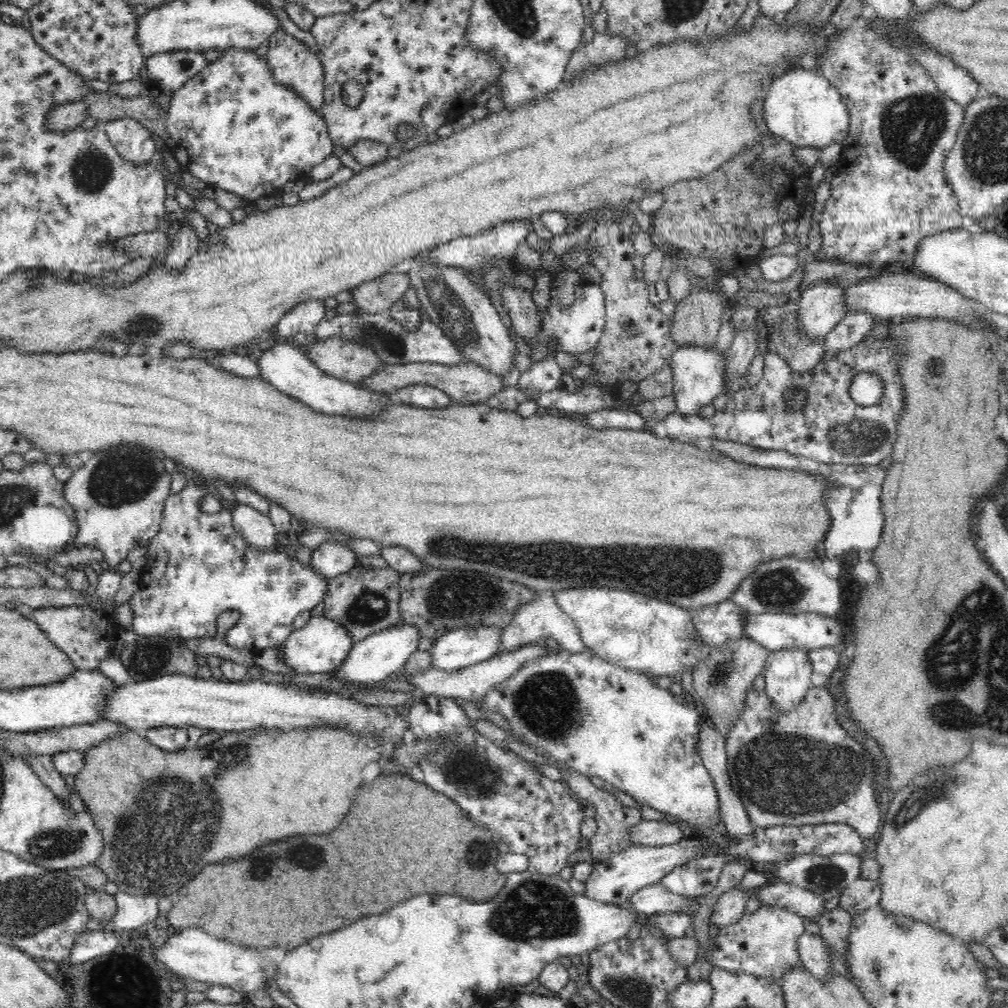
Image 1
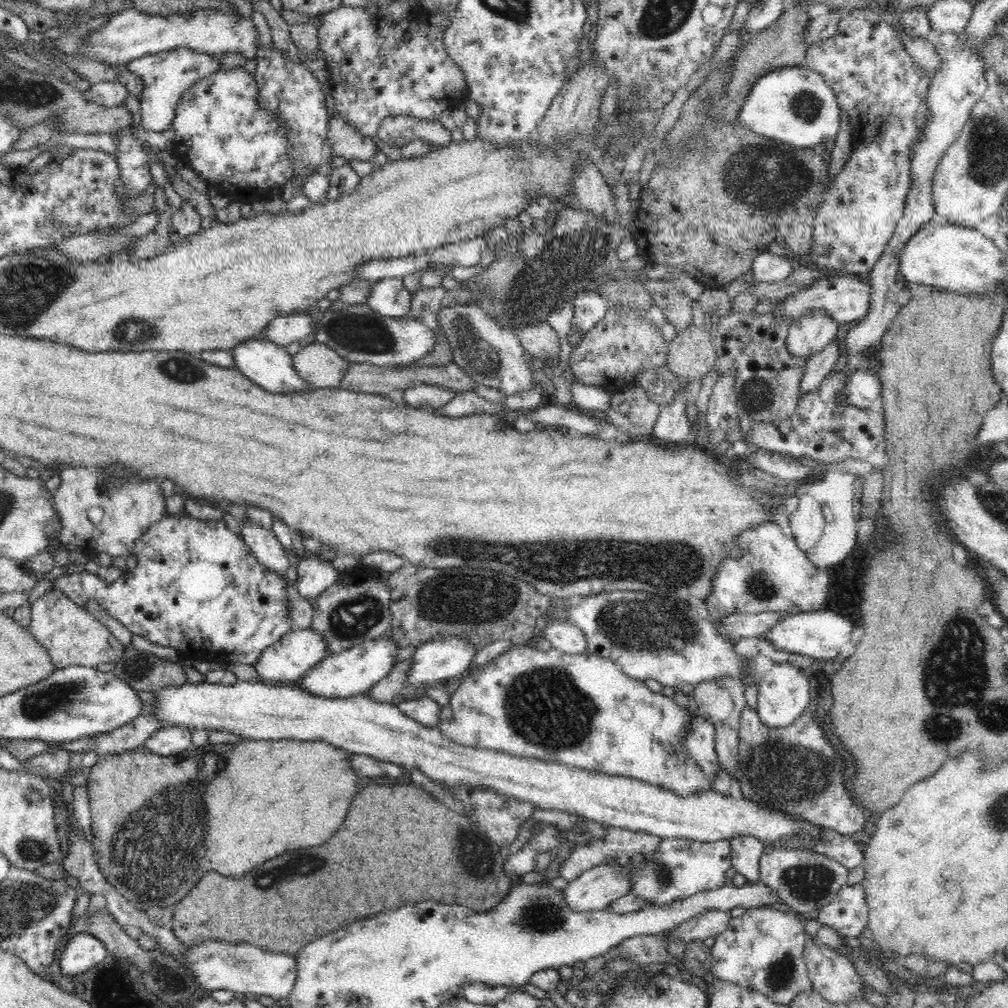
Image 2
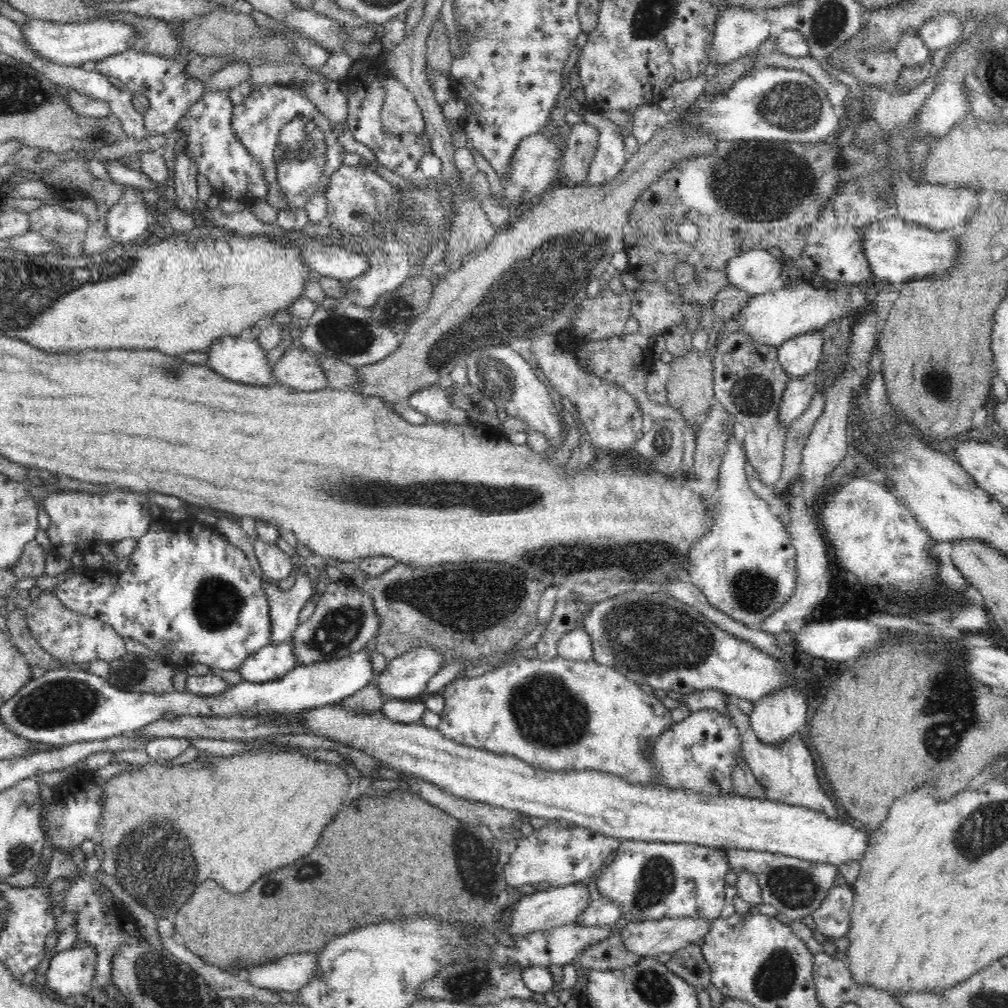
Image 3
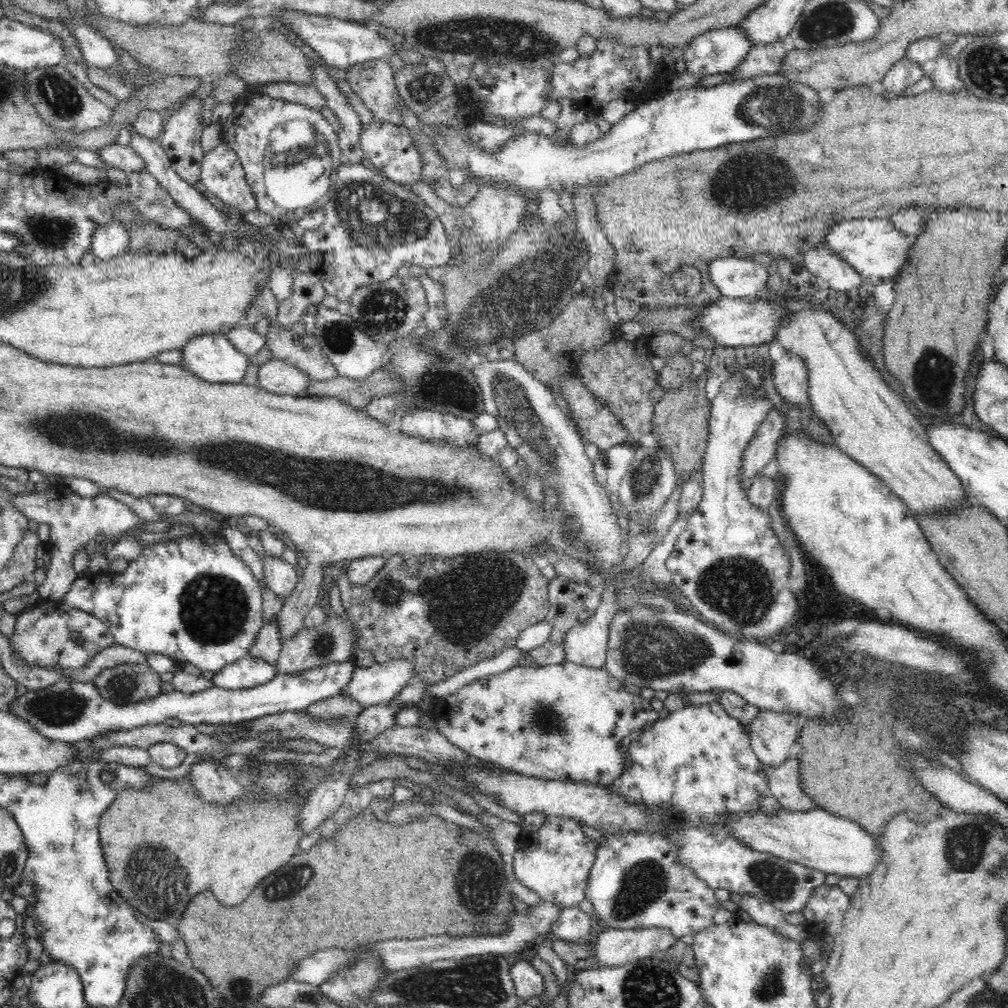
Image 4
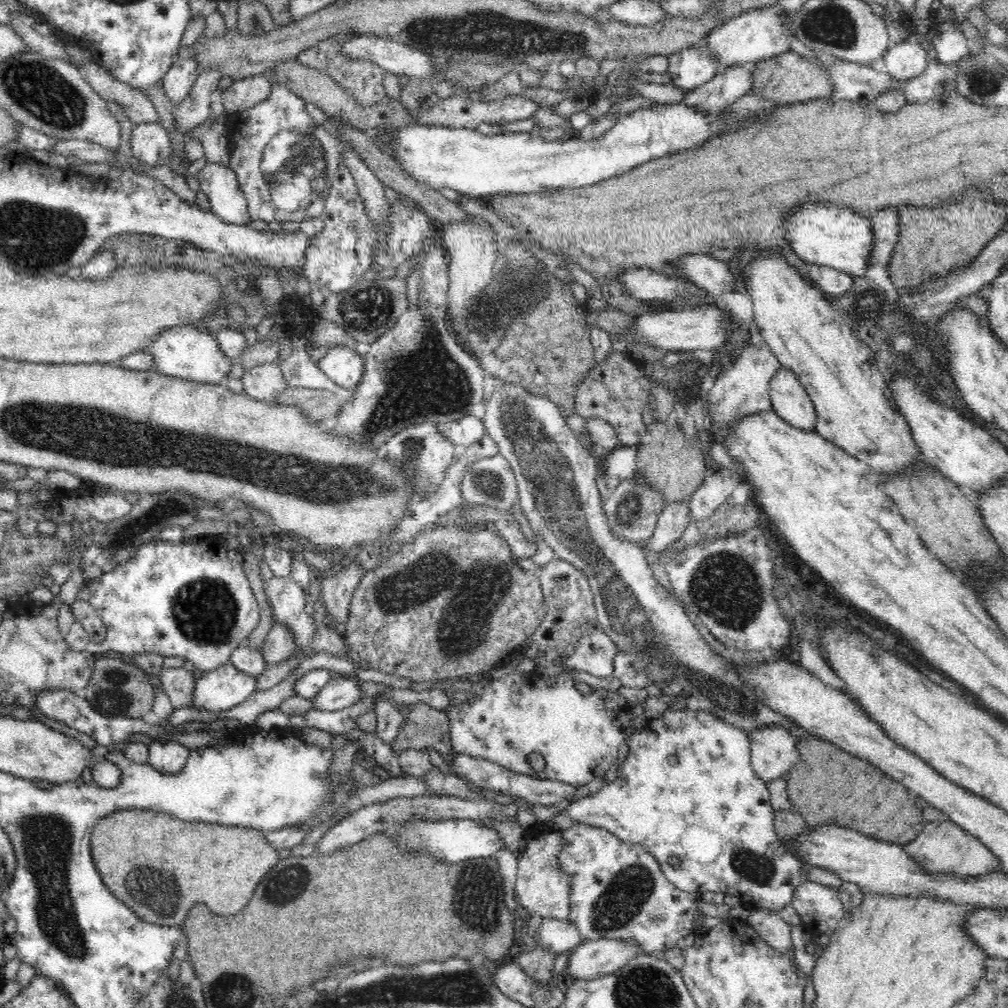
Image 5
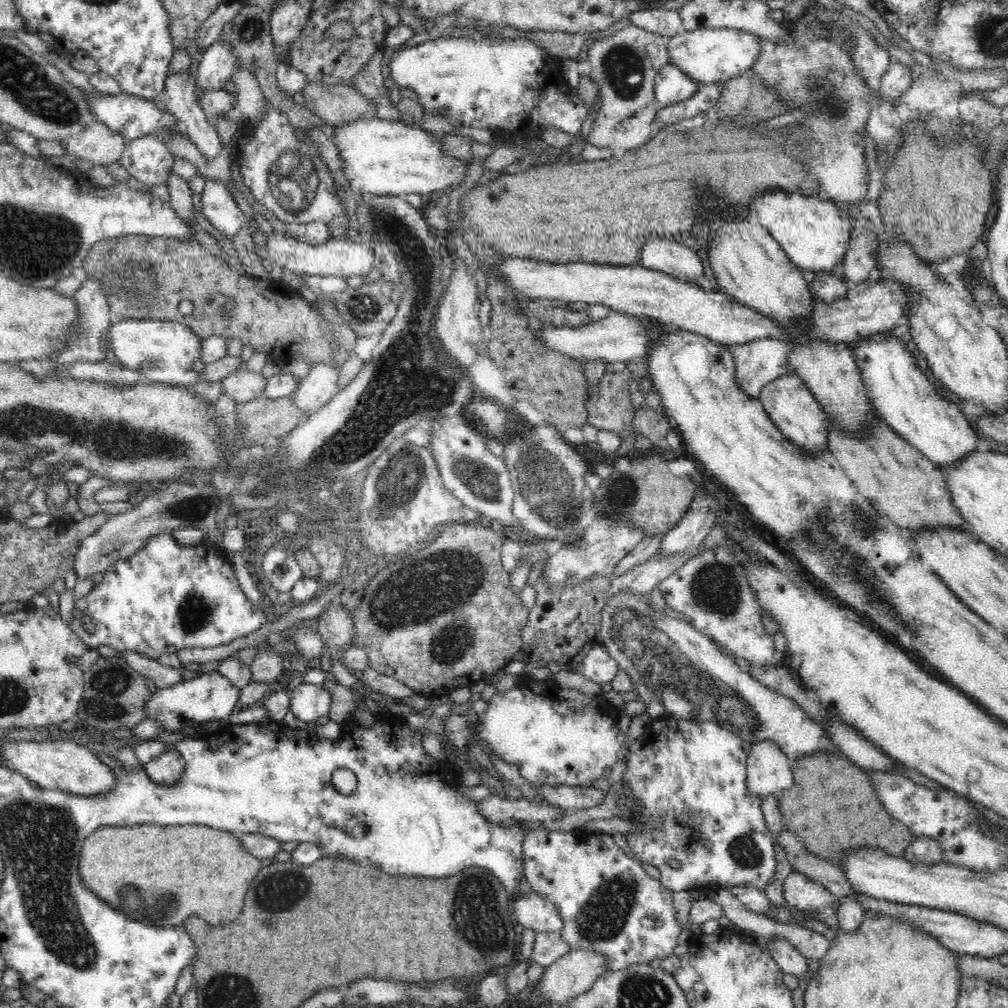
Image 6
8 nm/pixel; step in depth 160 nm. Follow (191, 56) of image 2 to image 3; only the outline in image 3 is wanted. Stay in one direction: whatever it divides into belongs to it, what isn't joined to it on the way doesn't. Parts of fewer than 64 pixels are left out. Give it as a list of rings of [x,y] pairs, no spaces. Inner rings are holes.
[[[133,48],[122,51],[102,60],[95,64],[95,71],[104,76],[113,76],[124,82],[124,88],[128,89],[133,95],[146,96],[150,106],[148,112],[143,115],[144,125],[154,137],[158,133],[171,134],[175,133],[178,122],[186,114],[188,108],[198,102],[204,94],[204,83],[190,78],[183,71],[188,62],[187,60],[172,60],[159,54],[146,54],[135,51]]]

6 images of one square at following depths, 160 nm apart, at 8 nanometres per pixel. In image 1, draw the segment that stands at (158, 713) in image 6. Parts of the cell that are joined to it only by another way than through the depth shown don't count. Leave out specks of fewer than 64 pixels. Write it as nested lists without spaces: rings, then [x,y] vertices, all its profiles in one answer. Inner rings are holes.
[[[324,615],[314,616],[306,626],[294,630],[288,640],[282,645],[282,659],[286,665],[298,674],[330,673],[336,670],[352,650],[354,641],[350,639],[348,631]]]

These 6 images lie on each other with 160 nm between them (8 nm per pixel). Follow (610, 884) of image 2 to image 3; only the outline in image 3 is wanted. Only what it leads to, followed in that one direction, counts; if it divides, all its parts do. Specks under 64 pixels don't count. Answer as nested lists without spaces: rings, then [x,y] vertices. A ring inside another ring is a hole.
[[[568,884],[568,886],[558,886],[549,888],[545,891],[536,891],[531,895],[522,896],[512,908],[512,916],[508,922],[507,932],[516,938],[516,936],[526,936],[536,930],[550,930],[562,924],[573,922],[591,901],[588,899],[587,884]]]

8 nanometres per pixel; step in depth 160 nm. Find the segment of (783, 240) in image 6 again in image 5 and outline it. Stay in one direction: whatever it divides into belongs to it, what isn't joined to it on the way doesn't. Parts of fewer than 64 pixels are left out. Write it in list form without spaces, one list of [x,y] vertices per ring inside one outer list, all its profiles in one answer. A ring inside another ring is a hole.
[[[806,201],[792,209],[786,218],[786,246],[804,262],[818,266],[830,266],[856,277],[864,277],[869,264],[869,252],[873,245],[870,220],[856,215],[848,207],[830,202]]]

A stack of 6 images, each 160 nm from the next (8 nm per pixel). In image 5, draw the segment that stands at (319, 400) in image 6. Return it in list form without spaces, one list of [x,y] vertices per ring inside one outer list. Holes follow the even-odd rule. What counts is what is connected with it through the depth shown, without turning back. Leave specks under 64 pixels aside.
[[[343,345],[330,346],[328,354],[317,365],[332,382],[342,388],[357,387],[363,372],[365,359]]]

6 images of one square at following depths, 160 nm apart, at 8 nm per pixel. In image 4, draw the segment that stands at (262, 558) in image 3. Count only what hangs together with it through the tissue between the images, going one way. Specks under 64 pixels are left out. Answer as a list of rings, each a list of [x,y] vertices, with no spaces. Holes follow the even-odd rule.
[[[265,556],[263,561],[265,584],[272,592],[282,598],[288,598],[299,582],[301,571],[282,558]]]

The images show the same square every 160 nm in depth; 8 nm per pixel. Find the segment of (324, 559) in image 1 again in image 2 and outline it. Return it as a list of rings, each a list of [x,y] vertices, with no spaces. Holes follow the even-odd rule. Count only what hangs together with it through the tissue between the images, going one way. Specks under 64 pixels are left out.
[[[306,554],[297,564],[295,586],[302,598],[314,601],[322,591],[332,586],[340,572],[330,561],[320,561],[316,554]]]

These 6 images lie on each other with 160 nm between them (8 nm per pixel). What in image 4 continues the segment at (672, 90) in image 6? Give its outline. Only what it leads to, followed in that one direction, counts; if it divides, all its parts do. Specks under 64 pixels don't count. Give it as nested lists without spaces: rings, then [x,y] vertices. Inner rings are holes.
[[[737,25],[710,30],[691,40],[684,49],[685,71],[698,78],[729,73],[752,47],[743,28]]]

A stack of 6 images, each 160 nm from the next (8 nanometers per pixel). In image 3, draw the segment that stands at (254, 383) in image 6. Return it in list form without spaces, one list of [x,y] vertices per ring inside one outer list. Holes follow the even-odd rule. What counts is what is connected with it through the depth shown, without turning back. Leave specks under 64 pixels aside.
[[[295,345],[273,364],[272,374],[276,383],[288,386],[292,390],[326,389],[329,384],[320,365],[314,351],[301,350]]]

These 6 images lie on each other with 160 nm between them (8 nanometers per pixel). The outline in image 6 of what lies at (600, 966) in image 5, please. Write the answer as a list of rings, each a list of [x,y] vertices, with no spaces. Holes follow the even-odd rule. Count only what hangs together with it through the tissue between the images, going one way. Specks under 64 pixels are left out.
[[[570,949],[545,971],[534,986],[540,998],[564,1005],[584,994],[594,981],[607,972],[605,958],[597,952]]]

